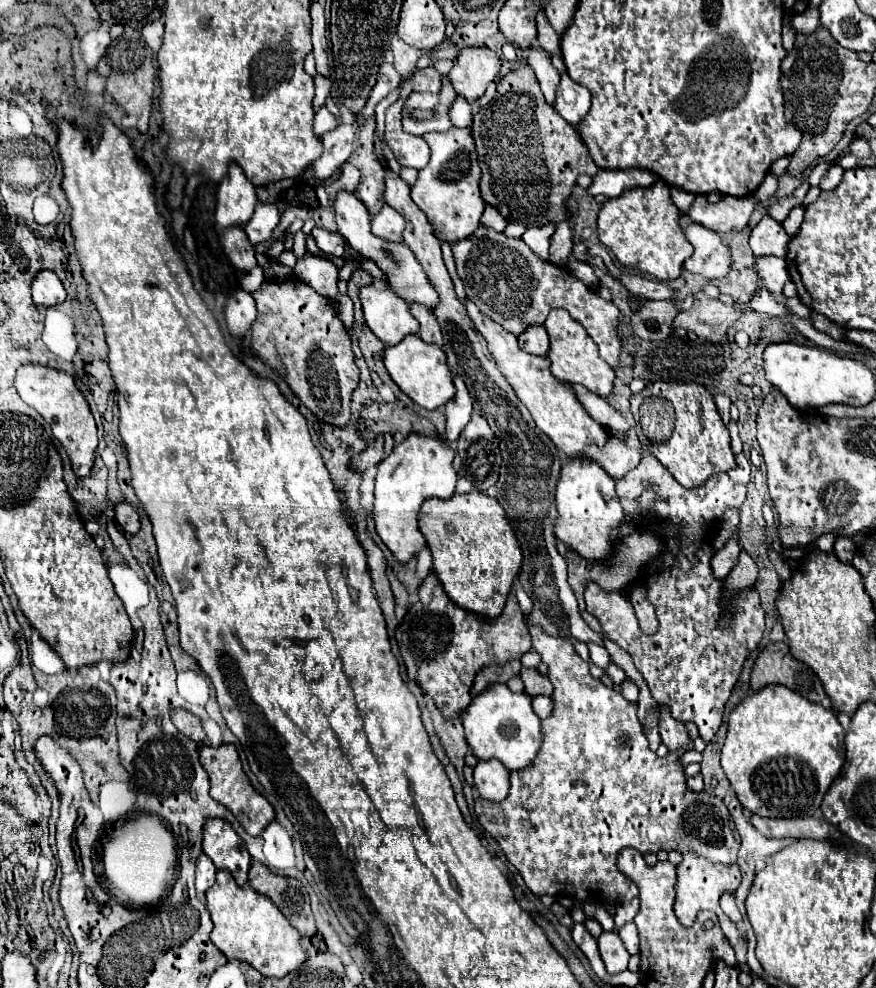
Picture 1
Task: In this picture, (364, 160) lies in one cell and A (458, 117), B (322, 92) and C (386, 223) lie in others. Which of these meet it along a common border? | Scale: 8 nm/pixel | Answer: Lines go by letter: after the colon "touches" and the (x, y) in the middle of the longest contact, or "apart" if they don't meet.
A: apart
B: apart
C: touches (378, 210)

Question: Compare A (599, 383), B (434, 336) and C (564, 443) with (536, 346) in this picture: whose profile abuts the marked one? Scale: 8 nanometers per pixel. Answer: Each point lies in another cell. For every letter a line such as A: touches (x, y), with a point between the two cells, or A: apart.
A: touches (548, 339)
B: apart
C: touches (527, 351)

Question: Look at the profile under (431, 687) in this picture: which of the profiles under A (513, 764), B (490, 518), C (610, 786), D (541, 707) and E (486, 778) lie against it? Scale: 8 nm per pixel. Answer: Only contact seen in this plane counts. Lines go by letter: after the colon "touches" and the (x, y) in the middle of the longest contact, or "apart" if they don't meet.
A: touches (468, 704)
B: touches (466, 608)
C: touches (530, 636)
D: apart
E: apart

